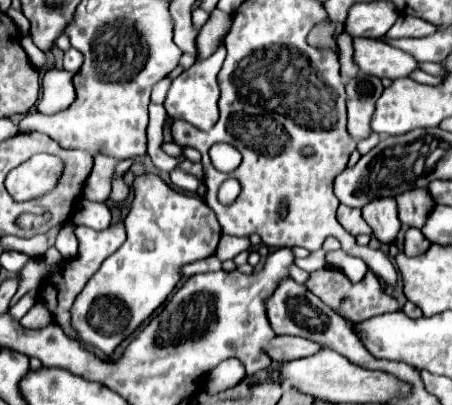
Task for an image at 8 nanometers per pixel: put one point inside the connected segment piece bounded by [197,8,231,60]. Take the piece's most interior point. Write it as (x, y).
(218, 24)

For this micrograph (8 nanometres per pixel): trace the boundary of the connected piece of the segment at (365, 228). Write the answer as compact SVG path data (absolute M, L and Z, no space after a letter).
M341 204L339 210L337 210L337 220L353 236L357 236L357 234L371 234L371 228L363 220L359 208L347 208L347 206Z

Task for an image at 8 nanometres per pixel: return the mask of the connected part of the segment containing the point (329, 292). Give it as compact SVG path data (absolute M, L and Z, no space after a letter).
M321 268L321 270L315 270L309 274L309 280L305 282L305 286L309 292L319 296L329 308L333 308L341 318L345 318L349 322L363 322L363 320L369 320L373 316L399 310L397 300L383 290L379 278L371 270L367 270L365 278L361 282L351 282L341 270Z

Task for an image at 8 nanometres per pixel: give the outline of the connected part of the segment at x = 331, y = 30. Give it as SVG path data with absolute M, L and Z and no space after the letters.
M333 20L319 22L307 36L307 42L315 48L329 48L339 56L339 46L337 46L337 36L343 32L343 24L335 24Z

